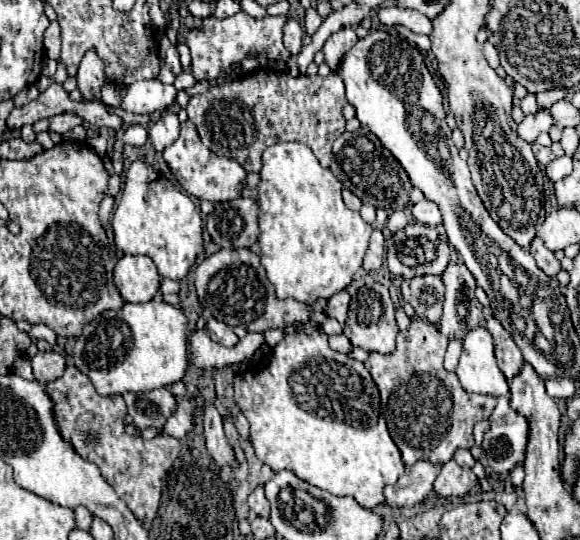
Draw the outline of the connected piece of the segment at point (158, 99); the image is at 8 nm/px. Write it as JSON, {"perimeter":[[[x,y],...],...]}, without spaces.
{"perimeter":[[[157,78],[139,80],[127,86],[127,94],[123,96],[121,108],[133,114],[147,114],[153,110],[165,110],[175,104],[177,90],[173,86],[161,84]]]}

